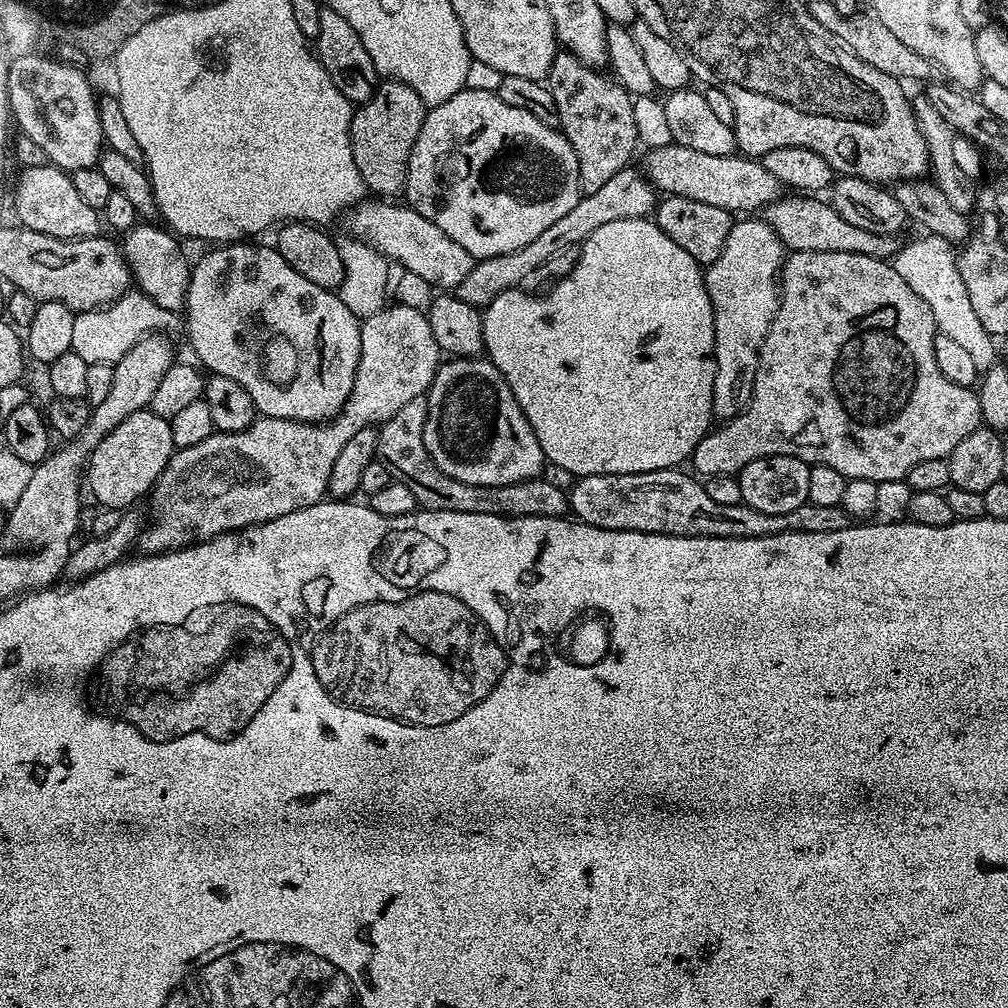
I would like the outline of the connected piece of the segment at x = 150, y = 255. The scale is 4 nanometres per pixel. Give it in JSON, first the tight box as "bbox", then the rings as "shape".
{"bbox":[121,222,191,313],"shape":[[[140,222],[123,235],[121,252],[128,268],[132,272],[133,281],[139,291],[151,298],[156,305],[164,310],[181,313],[187,307],[189,278],[191,276],[191,263],[187,262],[179,239],[165,227]]]}

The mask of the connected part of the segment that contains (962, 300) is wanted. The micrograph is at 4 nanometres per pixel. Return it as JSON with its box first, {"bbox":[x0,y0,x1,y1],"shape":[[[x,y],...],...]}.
{"bbox":[894,235,994,362],"shape":[[[921,235],[921,240],[912,240],[901,247],[894,257],[894,266],[898,275],[906,281],[906,286],[930,306],[930,314],[934,314],[937,333],[950,338],[960,348],[970,350],[970,355],[978,362],[993,359],[992,344],[994,337],[978,322],[978,314],[974,314],[974,305],[970,303],[970,294],[966,294],[966,282],[962,282],[962,274],[958,270],[957,249],[945,238],[934,235]]]}

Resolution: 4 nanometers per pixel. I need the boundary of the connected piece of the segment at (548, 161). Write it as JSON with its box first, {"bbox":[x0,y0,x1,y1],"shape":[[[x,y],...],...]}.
{"bbox":[404,86,582,260],"shape":[[[466,86],[454,98],[427,109],[410,154],[404,192],[414,211],[434,222],[473,258],[485,260],[530,246],[542,230],[554,226],[558,218],[578,206],[582,193],[578,158],[559,127],[544,124],[526,110],[506,106],[495,91],[472,87]]]}

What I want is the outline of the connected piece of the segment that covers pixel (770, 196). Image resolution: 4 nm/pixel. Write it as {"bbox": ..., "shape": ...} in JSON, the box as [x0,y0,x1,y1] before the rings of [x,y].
{"bbox":[642,142,782,214],"shape":[[[673,142],[661,148],[653,148],[647,155],[642,171],[660,194],[694,198],[694,202],[722,206],[722,210],[733,214],[759,213],[782,195],[782,185],[778,178],[774,178],[774,174],[766,171],[764,163],[743,154],[701,154],[698,150],[690,150],[690,146]]]}

